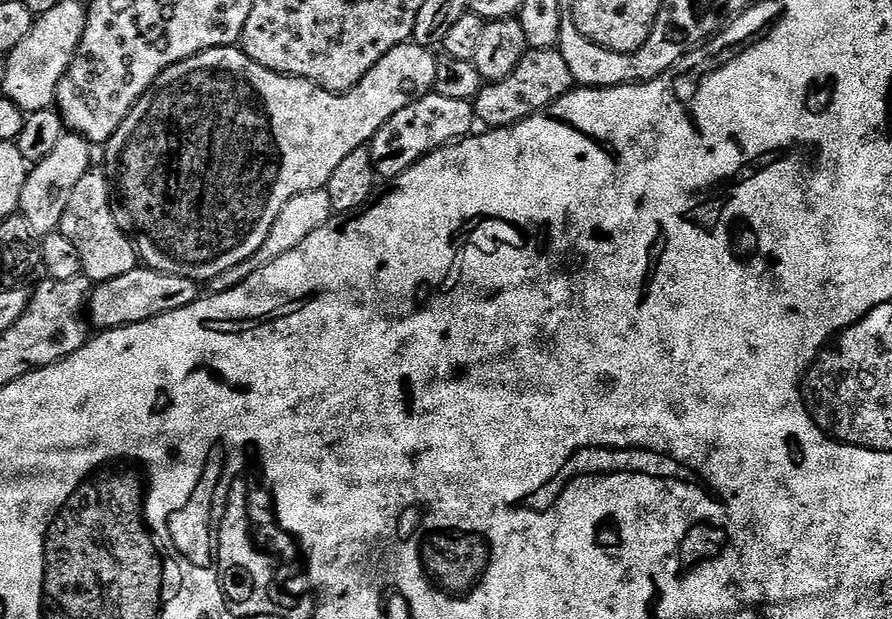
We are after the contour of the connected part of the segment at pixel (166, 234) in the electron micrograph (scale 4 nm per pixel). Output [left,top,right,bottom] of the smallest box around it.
[103,42,437,282]

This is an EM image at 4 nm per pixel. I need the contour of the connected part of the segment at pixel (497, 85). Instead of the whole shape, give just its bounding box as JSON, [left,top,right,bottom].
[474,48,574,129]

